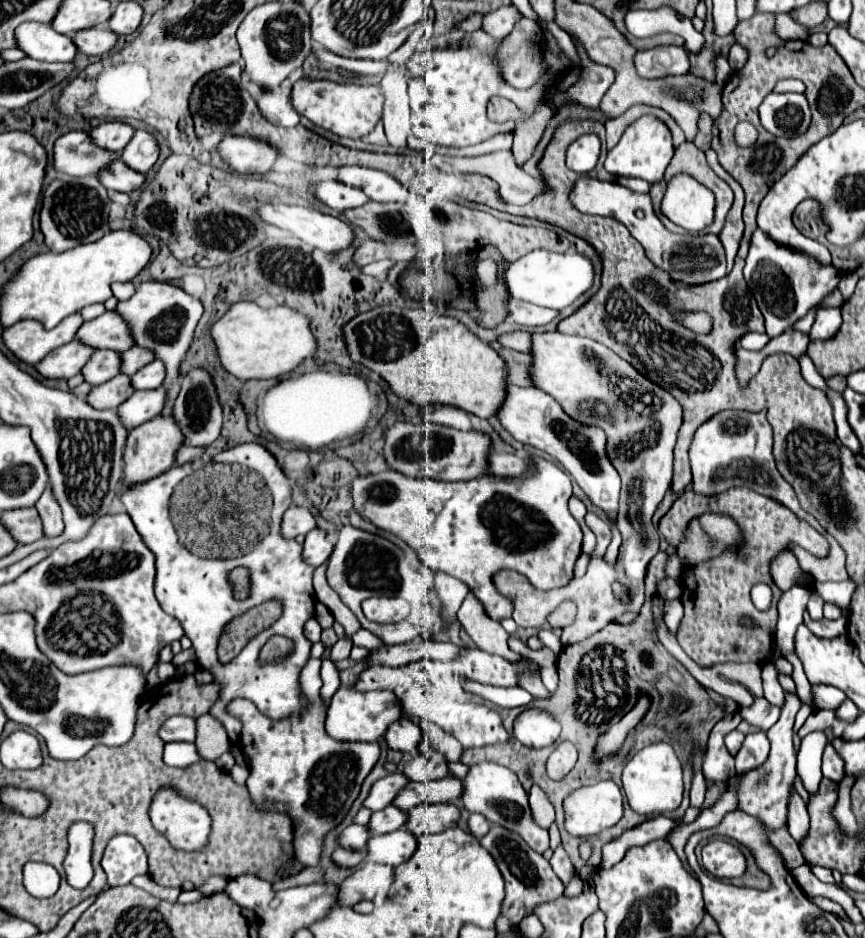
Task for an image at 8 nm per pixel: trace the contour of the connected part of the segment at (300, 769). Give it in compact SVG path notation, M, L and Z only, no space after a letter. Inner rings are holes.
M310 658L302 670L302 690L310 696L306 716L298 720L274 722L258 712L248 700L234 700L230 712L242 722L240 750L248 758L250 778L246 788L258 812L286 814L296 830L296 858L304 866L318 866L324 838L334 830L352 808L364 778L380 758L378 742L340 742L324 728L328 704L320 696L320 660Z

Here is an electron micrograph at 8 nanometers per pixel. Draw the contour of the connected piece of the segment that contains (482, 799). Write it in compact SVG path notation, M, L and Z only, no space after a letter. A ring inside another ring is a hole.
M482 762L482 764L470 766L470 772L464 778L464 782L466 782L466 792L462 794L462 802L468 812L480 812L488 816L488 820L494 826L502 826L506 830L520 834L520 838L538 854L544 854L550 848L548 830L534 822L532 810L528 804L528 792L522 788L522 784L518 782L512 770L494 762Z

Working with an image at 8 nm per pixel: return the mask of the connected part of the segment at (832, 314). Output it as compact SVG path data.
M822 308L822 310L818 310L816 322L810 330L810 340L814 340L814 338L832 338L838 332L840 324L842 324L840 308Z

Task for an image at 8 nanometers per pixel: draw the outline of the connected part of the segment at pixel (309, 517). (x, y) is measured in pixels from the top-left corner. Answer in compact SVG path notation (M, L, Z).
M292 506L286 510L282 520L282 536L286 534L288 538L296 538L298 534L308 534L316 526L318 522L312 510L304 506Z

